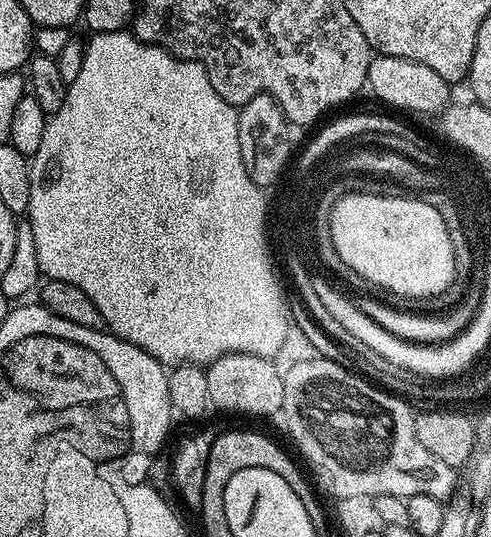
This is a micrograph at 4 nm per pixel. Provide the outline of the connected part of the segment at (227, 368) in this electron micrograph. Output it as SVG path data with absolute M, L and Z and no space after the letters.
M224 354L222 358L216 358L208 363L205 375L207 376L207 392L210 403L229 414L250 414L253 418L269 418L281 414L283 404L283 374L277 371L276 361L273 358L264 358L254 354Z

